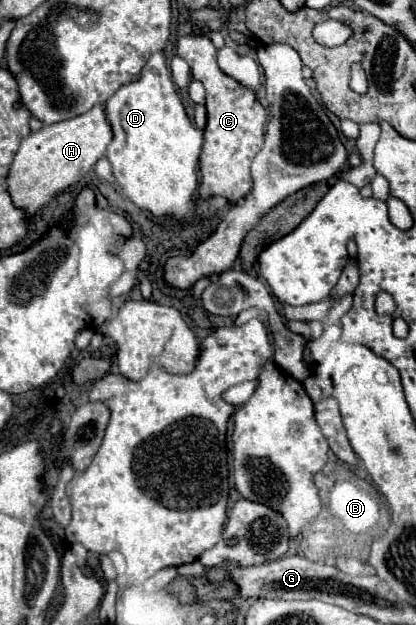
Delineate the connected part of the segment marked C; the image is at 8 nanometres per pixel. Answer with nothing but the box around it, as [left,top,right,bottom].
[179,39,267,201]

